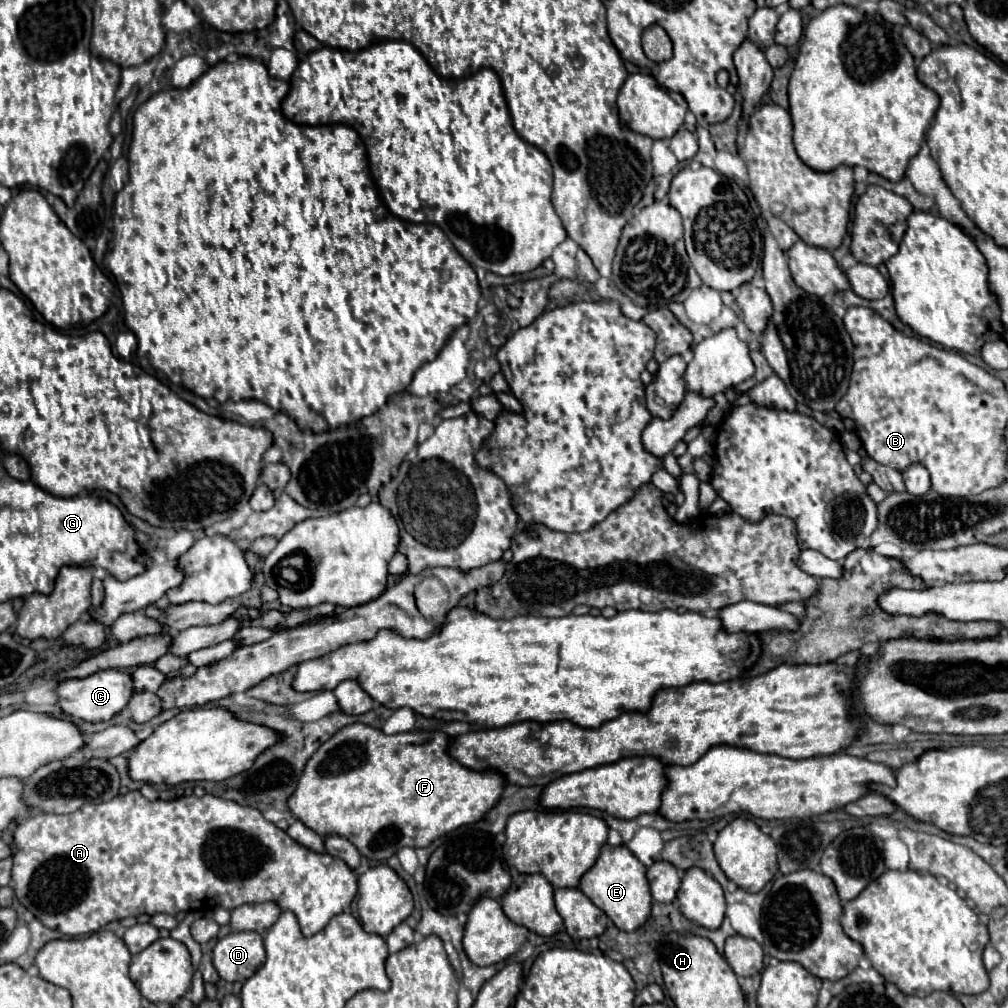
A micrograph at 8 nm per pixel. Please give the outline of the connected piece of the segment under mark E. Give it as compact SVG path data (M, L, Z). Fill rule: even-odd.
M605 844L593 868L581 878L579 888L613 920L619 930L633 932L641 928L651 914L651 890L645 872L647 868L629 852L627 846Z

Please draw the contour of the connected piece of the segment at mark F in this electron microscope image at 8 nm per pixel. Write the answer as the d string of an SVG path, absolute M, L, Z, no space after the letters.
M351 724L333 734L307 760L295 792L289 796L289 812L319 836L343 836L361 856L383 862L403 846L425 848L439 836L481 820L501 798L505 778L499 772L475 772L447 754L451 736L435 732L405 732L385 736L379 728L367 724Z

